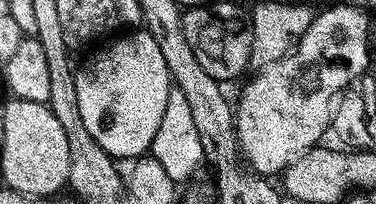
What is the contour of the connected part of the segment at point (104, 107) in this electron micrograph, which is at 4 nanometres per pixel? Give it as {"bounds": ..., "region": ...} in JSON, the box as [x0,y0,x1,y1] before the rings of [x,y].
{"bounds":[75,30,174,161],"region":[[[137,30],[133,35],[116,42],[112,47],[102,52],[92,63],[75,74],[75,88],[78,94],[78,107],[86,129],[95,141],[116,161],[128,159],[134,161],[143,158],[153,145],[162,117],[169,105],[169,97],[174,90],[172,77],[166,59],[162,54],[153,35],[147,30]]]}

